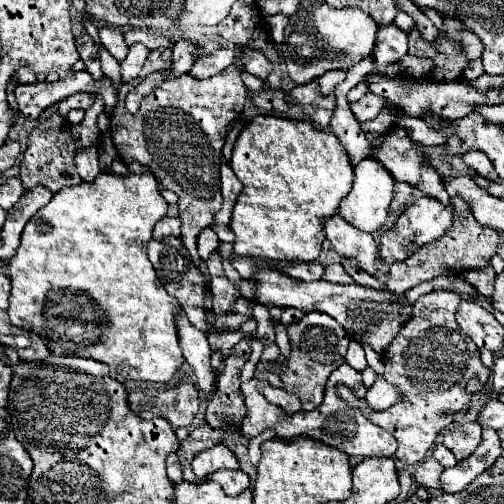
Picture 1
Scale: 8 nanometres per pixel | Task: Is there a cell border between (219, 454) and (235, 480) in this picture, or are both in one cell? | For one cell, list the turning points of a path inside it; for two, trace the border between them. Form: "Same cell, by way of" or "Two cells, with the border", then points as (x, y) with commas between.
Two cells, with the border (206, 478), (208, 475), (211, 475), (216, 471), (221, 471), (224, 469), (240, 470)

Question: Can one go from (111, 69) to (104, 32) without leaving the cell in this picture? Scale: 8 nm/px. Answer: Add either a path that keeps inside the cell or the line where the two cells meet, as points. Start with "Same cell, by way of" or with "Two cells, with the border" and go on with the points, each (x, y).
Two cells, with the border (100, 46), (106, 49), (107, 52), (110, 52), (120, 62)

